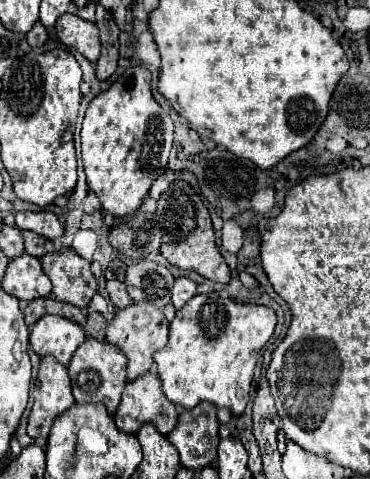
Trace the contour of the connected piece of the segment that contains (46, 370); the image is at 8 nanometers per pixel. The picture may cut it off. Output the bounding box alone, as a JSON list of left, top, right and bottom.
[27,356,75,440]

